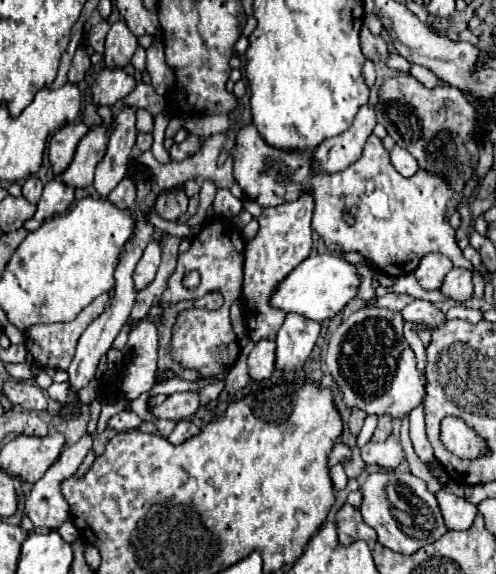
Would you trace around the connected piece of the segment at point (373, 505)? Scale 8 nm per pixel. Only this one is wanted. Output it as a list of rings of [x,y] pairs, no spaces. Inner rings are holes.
[[[381,470],[369,474],[361,486],[363,504],[359,508],[367,526],[377,532],[379,544],[399,554],[415,554],[419,548],[439,540],[447,528],[439,512],[435,496],[427,490],[425,482],[413,474],[403,474],[399,470]]]

